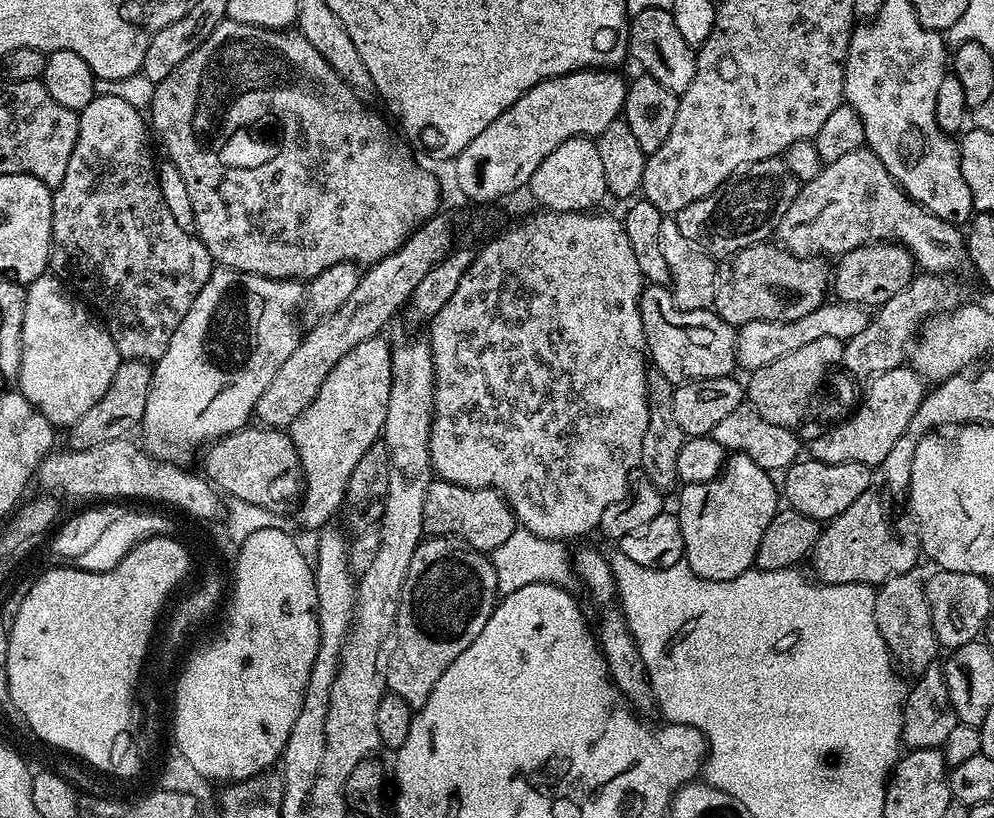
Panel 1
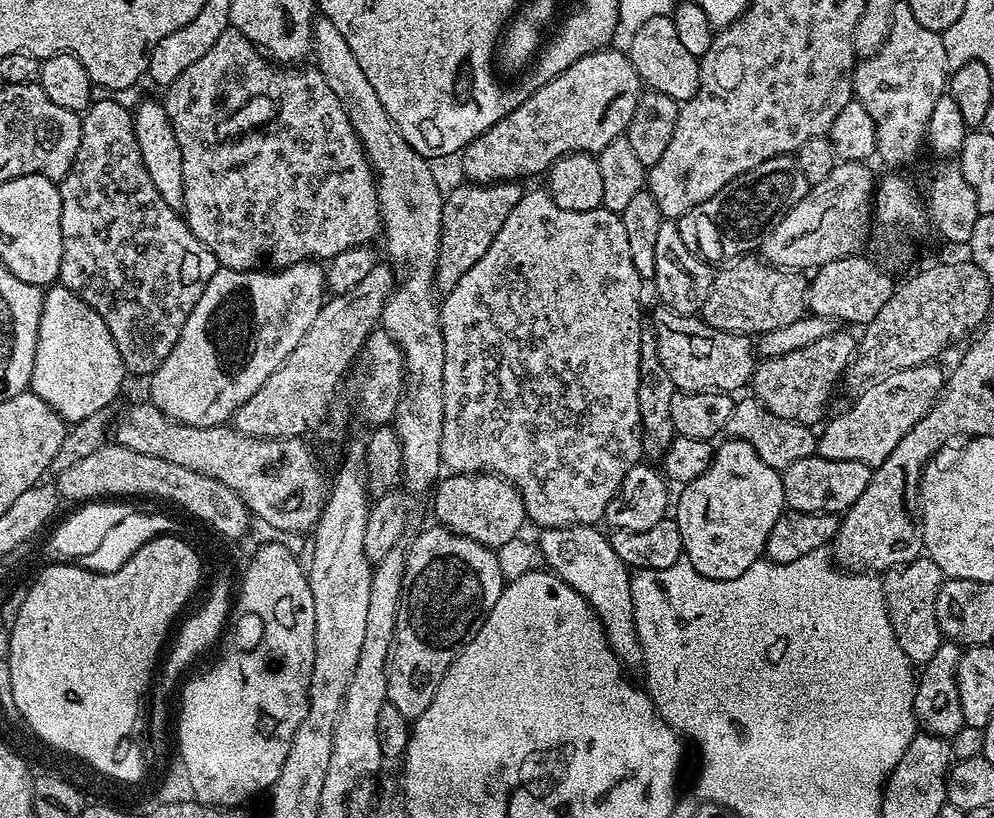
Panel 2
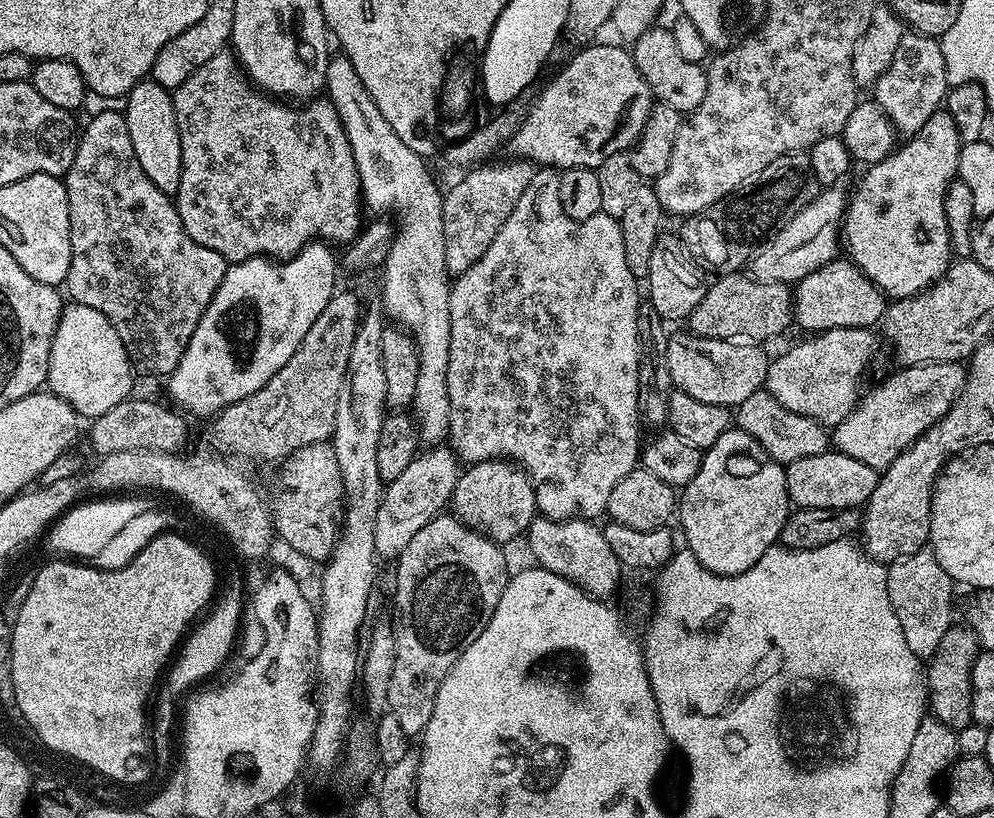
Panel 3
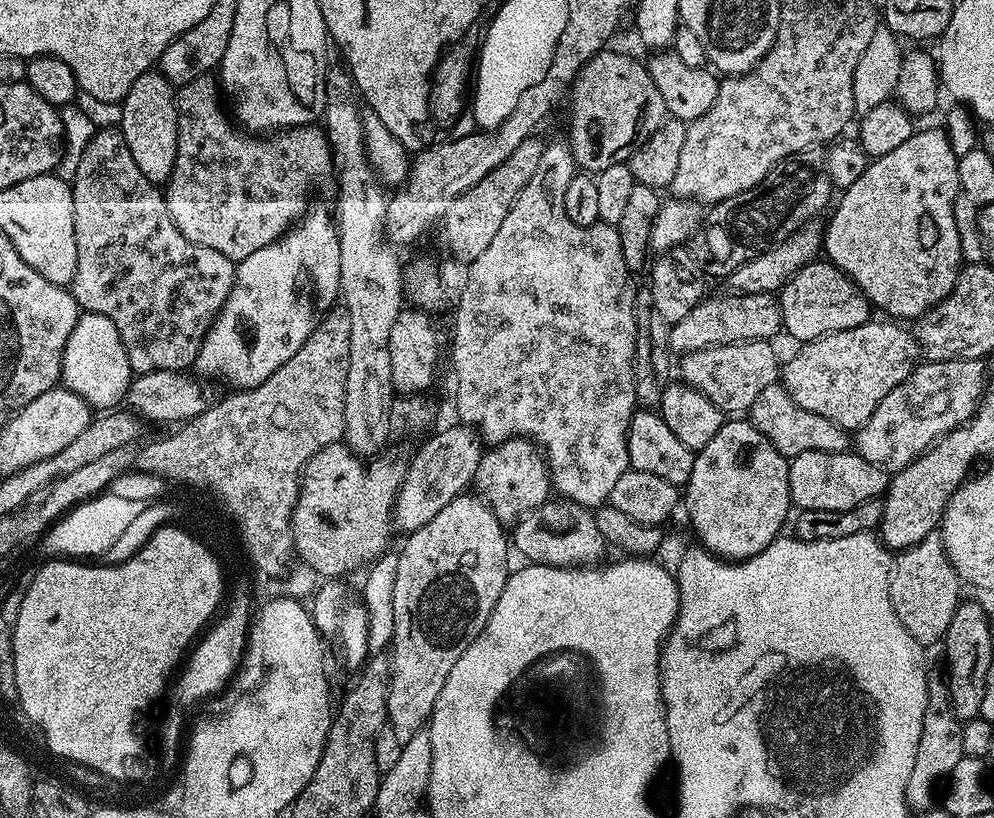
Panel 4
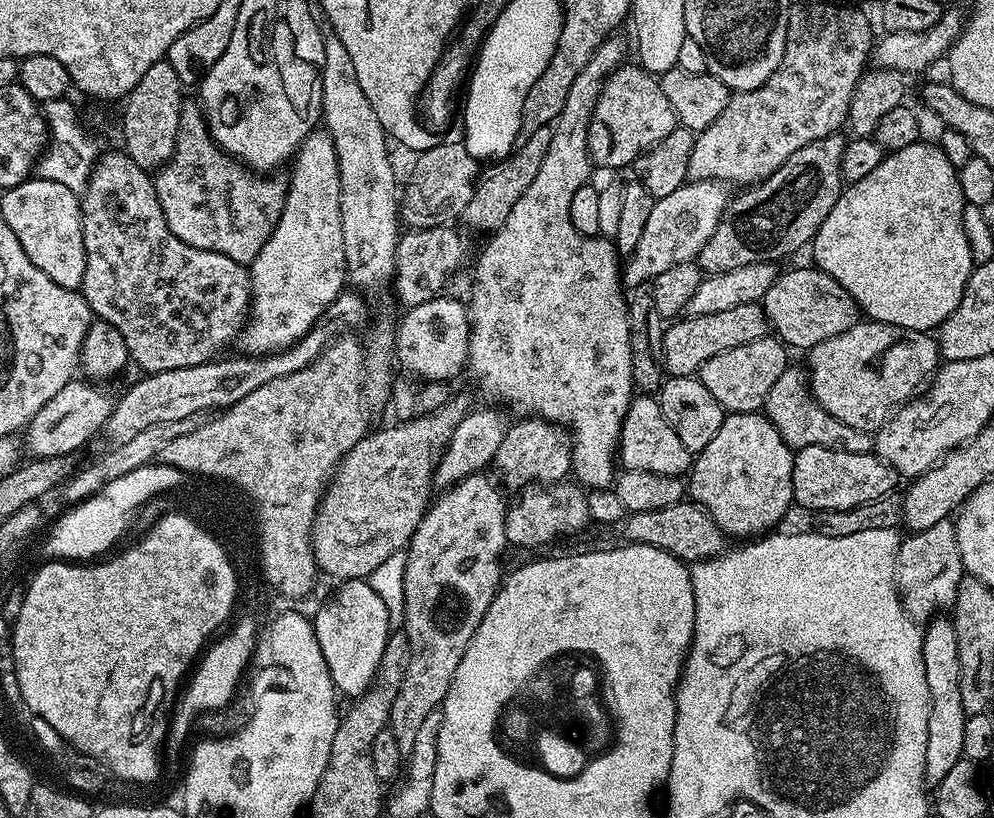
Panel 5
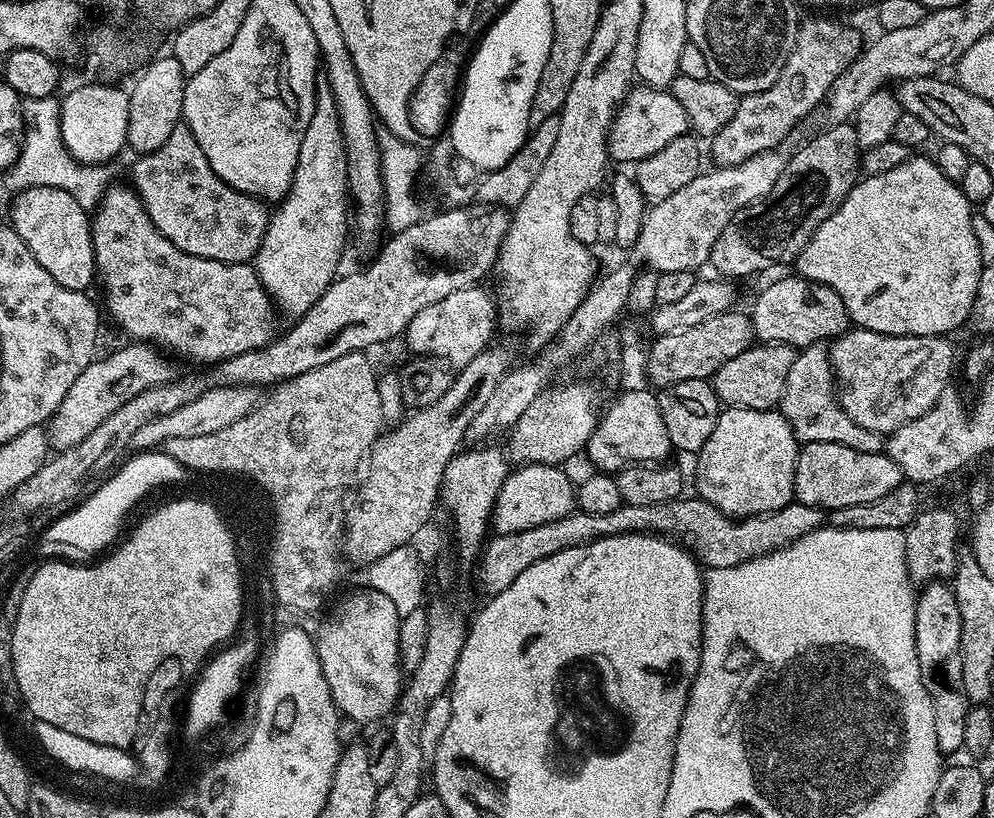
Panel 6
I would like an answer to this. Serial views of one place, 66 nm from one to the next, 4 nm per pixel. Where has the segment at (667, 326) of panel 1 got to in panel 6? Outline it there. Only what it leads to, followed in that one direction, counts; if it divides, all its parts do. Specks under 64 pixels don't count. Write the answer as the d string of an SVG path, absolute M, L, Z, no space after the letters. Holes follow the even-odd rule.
M753 343L738 358L730 358L711 377L710 383L721 405L730 408L753 408L754 410L772 410L777 407L786 386L786 374L794 366L797 349L791 344Z

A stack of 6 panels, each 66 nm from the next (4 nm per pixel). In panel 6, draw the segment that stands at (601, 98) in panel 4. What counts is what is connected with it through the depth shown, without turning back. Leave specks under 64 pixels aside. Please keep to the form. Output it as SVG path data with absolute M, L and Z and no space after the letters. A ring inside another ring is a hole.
M633 86L628 89L628 95L616 109L616 117L608 131L608 155L613 161L635 162L650 158L650 154L658 154L662 146L667 146L669 142L674 142L674 138L685 135L689 128L686 110L682 110L678 98L674 98L671 91Z

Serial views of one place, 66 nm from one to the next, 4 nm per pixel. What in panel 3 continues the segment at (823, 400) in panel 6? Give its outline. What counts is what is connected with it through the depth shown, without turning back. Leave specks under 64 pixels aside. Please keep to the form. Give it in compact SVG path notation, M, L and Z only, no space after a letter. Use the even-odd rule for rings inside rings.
M767 390L750 394L746 402L735 405L734 424L750 434L750 438L754 438L754 442L766 450L771 460L785 466L793 464L798 458L810 458L814 454L829 451L830 448L830 432L825 425L814 418L794 414L794 410L786 410L786 406L782 406L782 402L778 402L778 398L774 398Z

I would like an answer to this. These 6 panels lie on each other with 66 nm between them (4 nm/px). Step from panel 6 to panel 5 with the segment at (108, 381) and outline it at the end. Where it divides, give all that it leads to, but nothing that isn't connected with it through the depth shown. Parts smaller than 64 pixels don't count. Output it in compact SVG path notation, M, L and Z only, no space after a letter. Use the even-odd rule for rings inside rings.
M74 378L62 386L62 390L58 390L58 394L54 394L54 398L50 398L50 402L46 402L46 406L42 406L28 424L26 442L30 444L31 455L39 458L76 454L95 432L97 435L110 418L114 403L113 397L108 397L100 388L103 387L84 378Z

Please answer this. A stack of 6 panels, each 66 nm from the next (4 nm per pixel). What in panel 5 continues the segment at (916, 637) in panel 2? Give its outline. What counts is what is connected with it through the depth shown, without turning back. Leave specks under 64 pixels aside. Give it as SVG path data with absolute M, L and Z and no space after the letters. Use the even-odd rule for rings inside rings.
M951 519L934 522L934 526L905 535L901 539L900 548L896 551L894 579L897 589L903 590L904 610L913 620L927 622L941 610L951 609L964 575L962 558L958 554L956 525Z

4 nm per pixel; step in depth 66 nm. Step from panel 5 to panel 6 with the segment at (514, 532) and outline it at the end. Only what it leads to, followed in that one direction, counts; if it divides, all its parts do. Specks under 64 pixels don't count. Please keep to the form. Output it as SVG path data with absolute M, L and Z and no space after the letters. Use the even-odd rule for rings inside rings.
M521 464L509 471L508 477L502 482L502 490L498 490L498 498L492 507L490 528L496 534L510 534L530 530L534 526L542 526L544 522L554 522L563 516L569 516L577 507L576 489L570 477L564 473L563 467L555 464Z

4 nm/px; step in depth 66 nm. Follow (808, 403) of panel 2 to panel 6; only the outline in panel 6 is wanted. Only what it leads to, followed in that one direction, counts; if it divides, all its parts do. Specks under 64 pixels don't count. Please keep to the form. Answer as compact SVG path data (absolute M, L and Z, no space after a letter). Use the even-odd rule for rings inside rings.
M857 327L836 337L831 341L828 356L832 360L832 374L836 378L842 410L846 410L858 426L866 426L866 430L881 434L890 434L898 430L898 426L926 414L949 387L952 363L956 360L950 341L948 336L895 336Z

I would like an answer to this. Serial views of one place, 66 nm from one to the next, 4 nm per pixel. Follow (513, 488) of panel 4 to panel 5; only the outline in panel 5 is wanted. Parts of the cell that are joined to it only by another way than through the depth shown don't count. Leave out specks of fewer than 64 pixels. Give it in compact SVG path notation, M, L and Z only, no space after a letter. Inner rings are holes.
M520 418L517 424L512 422L507 425L507 432L498 447L494 468L508 480L528 480L524 482L541 482L545 485L563 481L569 475L571 463L572 445L569 433L563 427L539 418Z

